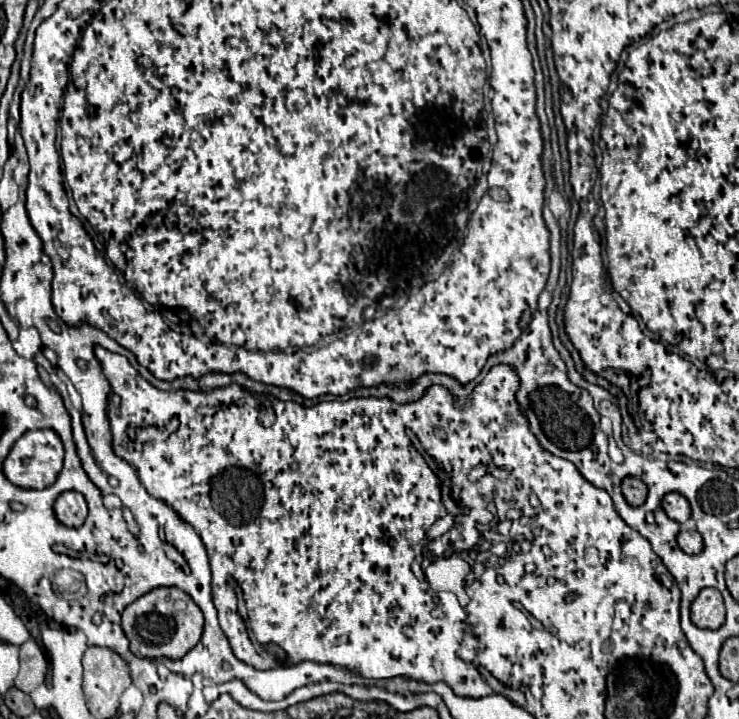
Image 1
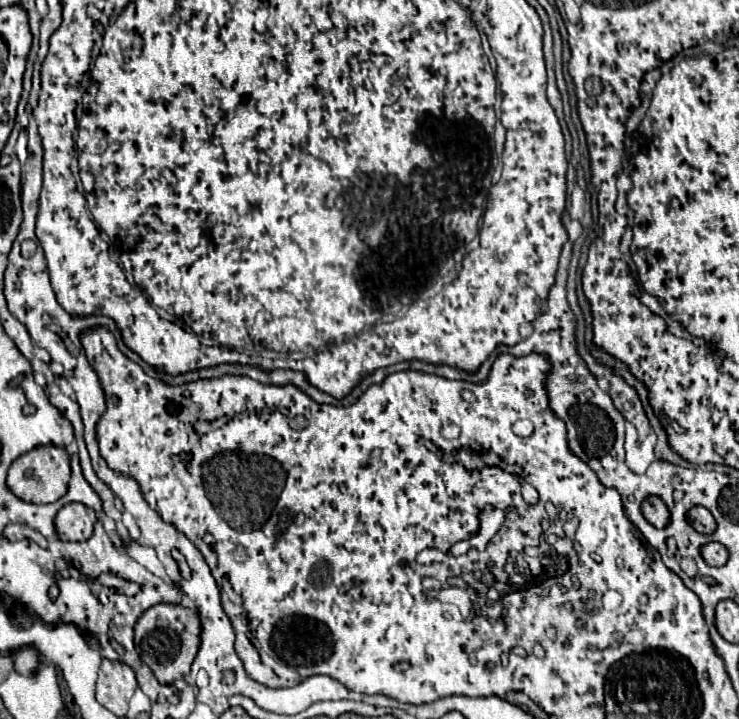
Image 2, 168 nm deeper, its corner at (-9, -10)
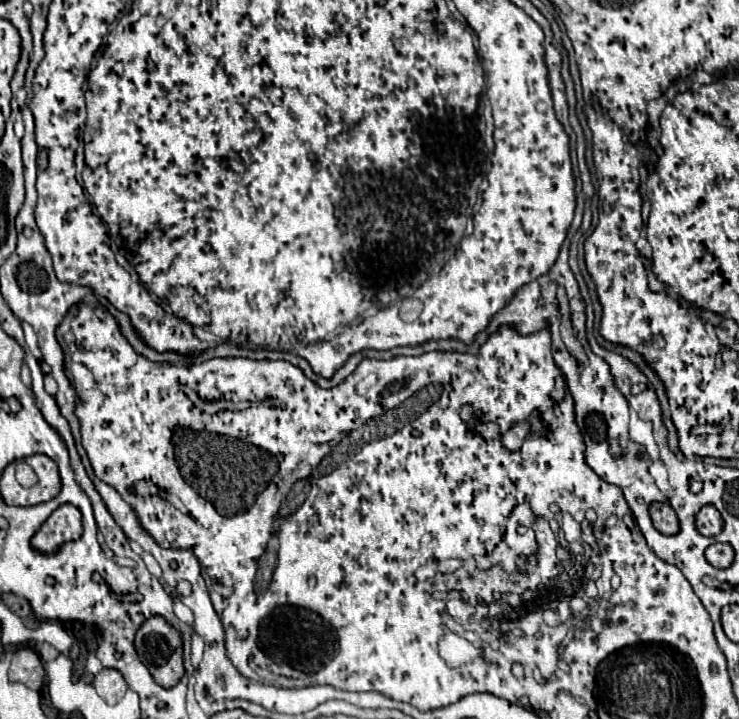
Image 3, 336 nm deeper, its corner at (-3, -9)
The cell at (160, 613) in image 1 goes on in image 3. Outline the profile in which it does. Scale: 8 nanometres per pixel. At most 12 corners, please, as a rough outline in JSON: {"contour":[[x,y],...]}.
{"contour":[[165,617],[143,621],[135,649],[161,687],[183,677],[183,639]]}

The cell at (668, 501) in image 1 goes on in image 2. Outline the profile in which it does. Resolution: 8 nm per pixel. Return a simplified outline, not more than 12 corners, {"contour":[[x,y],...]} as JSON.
{"contour":[[703,506],[691,508],[689,522],[701,534],[717,530],[713,514]]}

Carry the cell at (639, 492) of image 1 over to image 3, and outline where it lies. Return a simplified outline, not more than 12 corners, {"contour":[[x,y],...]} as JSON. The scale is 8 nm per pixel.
{"contour":[[651,503],[649,515],[663,535],[679,531],[679,521],[669,503]]}

